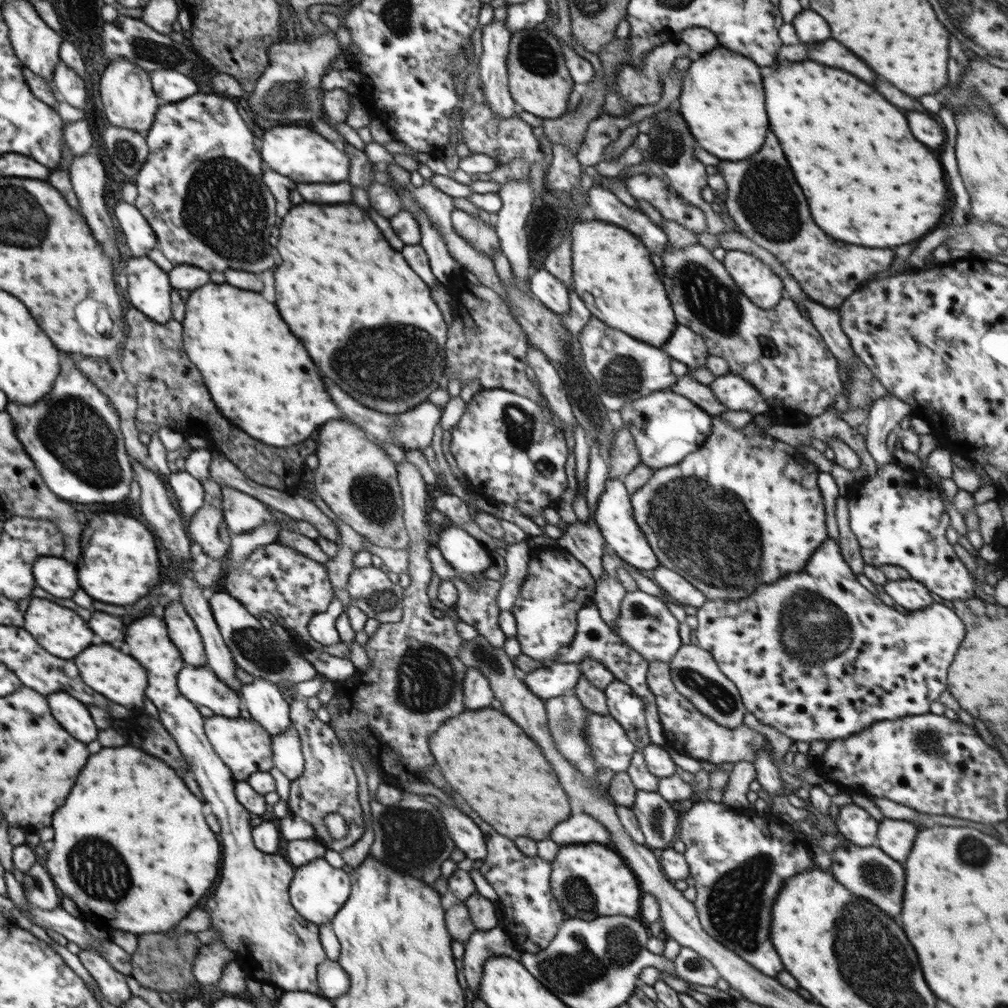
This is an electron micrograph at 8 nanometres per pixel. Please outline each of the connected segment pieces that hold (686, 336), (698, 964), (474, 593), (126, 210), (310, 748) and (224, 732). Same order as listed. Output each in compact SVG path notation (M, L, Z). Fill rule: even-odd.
M677 325L663 349L672 359L686 364L690 369L705 366L710 356L704 339L696 334L696 331L684 325Z
M681 947L678 956L673 961L678 976L692 984L715 986L716 981L721 977L709 960L702 958L691 948Z
M454 577L451 581L459 594L454 609L460 620L485 636L494 648L504 648L506 636L499 625L501 610L497 603L501 583L486 579L483 585L471 589L460 577Z
M120 201L114 208L114 217L126 237L126 244L134 257L146 257L154 247L157 247L157 238L150 224L147 223L138 208L132 204Z
M306 698L294 699L289 703L289 718L300 735L301 749L305 760L303 773L290 784L287 805L294 815L301 816L315 828L315 837L327 848L341 850L355 844L364 834L364 812L358 796L358 780L338 737L329 724L318 720L316 713L308 710ZM328 814L340 814L346 821L348 832L344 838L335 839L324 824Z
M212 716L204 720L205 733L214 752L220 757L226 766L232 771L234 781L248 781L248 777L255 772L269 772L273 765L272 734L262 729L260 724L252 718L226 718L224 716Z

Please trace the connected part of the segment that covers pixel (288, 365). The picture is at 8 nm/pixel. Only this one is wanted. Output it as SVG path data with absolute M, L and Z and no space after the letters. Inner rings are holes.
M204 284L200 290L194 290L192 294L189 295L188 300L185 302L185 317L181 321L183 324L183 347L188 358L196 365L196 368L204 376L203 381L210 394L212 394L212 400L216 402L216 406L220 408L220 412L224 415L225 419L232 421L235 425L240 426L248 436L262 442L267 446L274 446L277 448L290 447L299 443L302 440L306 440L312 436L312 432L322 426L325 422L332 419L346 419L346 416L334 406L332 398L328 396L326 388L324 388L324 382L320 378L320 374L316 372L306 348L302 346L302 342L290 332L290 328L286 326L286 322L280 318L278 314L278 308L272 304L272 302L266 302L264 296L256 294L256 292L248 292L248 290L238 290L230 284Z

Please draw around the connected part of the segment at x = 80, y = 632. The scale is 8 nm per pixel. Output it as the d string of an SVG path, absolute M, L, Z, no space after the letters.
M32 598L29 604L26 611L28 626L24 626L24 628L38 640L38 645L42 646L44 650L48 650L50 654L60 656L60 658L74 658L76 654L80 654L84 648L88 648L92 644L94 632L74 610L58 606L44 598Z

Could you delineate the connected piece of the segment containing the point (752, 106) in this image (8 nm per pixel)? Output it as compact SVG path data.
M718 46L709 50L707 53L704 53L704 56L696 56L695 58L700 58L696 62L690 64L690 68L683 73L683 82L681 84L681 96L680 101L680 112L684 120L690 126L692 130L692 136L698 140L698 144L707 150L710 154L716 155L716 158L719 158L721 161L741 161L745 158L748 158L750 154L754 154L756 150L760 150L760 146L764 144L764 138L766 138L766 132L768 132L768 116L766 116L766 108L764 108L764 88L762 88L762 76L760 76L760 68L754 64L754 61L751 58L746 58L744 55L735 53L734 51L728 50L722 46Z

